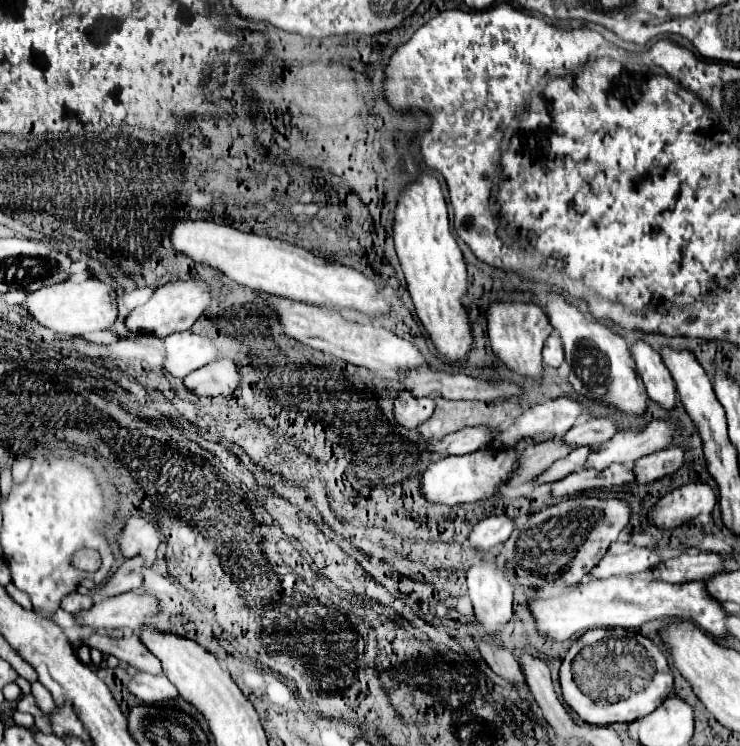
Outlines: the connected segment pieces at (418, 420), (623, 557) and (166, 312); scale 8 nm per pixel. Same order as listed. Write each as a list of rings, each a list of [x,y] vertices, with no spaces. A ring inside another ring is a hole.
[[[401,391],[397,395],[397,399],[393,401],[393,415],[395,415],[395,423],[405,427],[405,429],[415,429],[419,427],[423,421],[427,421],[433,413],[435,405],[433,405],[433,397],[423,397],[423,399],[415,399],[411,393]]]
[[[613,543],[605,557],[591,569],[591,577],[603,579],[603,577],[613,577],[613,575],[631,575],[631,573],[641,573],[649,571],[651,565],[659,563],[659,557],[651,549],[641,549],[631,543]]]
[[[179,281],[179,283],[167,283],[159,287],[151,299],[137,309],[133,309],[127,319],[125,327],[131,333],[153,333],[157,337],[167,337],[177,331],[187,331],[191,325],[201,317],[201,313],[209,307],[211,293],[207,291],[207,285],[201,281]]]

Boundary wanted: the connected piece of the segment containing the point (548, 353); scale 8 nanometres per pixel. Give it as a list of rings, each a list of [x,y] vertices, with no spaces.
[[[551,333],[543,347],[543,365],[557,369],[563,363],[563,359],[565,359],[565,355],[561,349],[561,339],[557,337],[557,333]]]

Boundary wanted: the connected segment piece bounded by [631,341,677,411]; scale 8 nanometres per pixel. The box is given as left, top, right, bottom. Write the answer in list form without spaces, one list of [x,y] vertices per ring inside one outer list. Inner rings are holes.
[[[645,341],[631,343],[631,353],[645,383],[649,399],[661,405],[665,411],[673,411],[677,405],[677,387],[661,355],[655,349],[651,349]]]

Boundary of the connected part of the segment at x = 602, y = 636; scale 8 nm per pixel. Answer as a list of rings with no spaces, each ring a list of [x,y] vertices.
[[[589,629],[583,633],[567,651],[559,669],[561,695],[565,705],[575,711],[589,725],[611,725],[611,723],[629,723],[639,717],[645,717],[657,709],[667,695],[673,691],[673,675],[667,663],[665,653],[647,637],[633,629]]]

